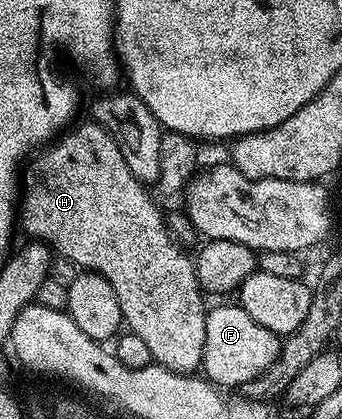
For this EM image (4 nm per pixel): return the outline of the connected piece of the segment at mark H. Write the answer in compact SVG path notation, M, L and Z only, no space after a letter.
M86 120L82 126L76 126L66 129L64 133L54 138L52 142L40 147L28 159L27 165L23 170L23 189L19 194L20 229L22 226L29 233L28 237L32 241L45 242L49 245L50 251L56 257L58 254L59 257L66 258L67 261L81 266L77 268L80 268L82 271L92 272L106 278L111 284L111 288L115 288L115 300L119 300L122 323L127 327L128 333L139 336L146 342L154 363L159 366L166 366L168 370L174 370L177 374L192 374L205 361L203 344L207 336L207 324L205 323L207 305L205 306L204 300L201 299L203 288L197 279L197 267L194 259L190 255L189 258L185 255L184 248L186 247L179 244L177 238L174 237L174 234L169 229L166 215L164 213L161 215L161 210L157 207L156 200L149 195L150 187L138 180L134 173L131 172L131 168L127 168L127 160L123 160L123 152L119 152L119 144L115 144L115 140L109 135L109 131L99 125L98 122L92 120Z

